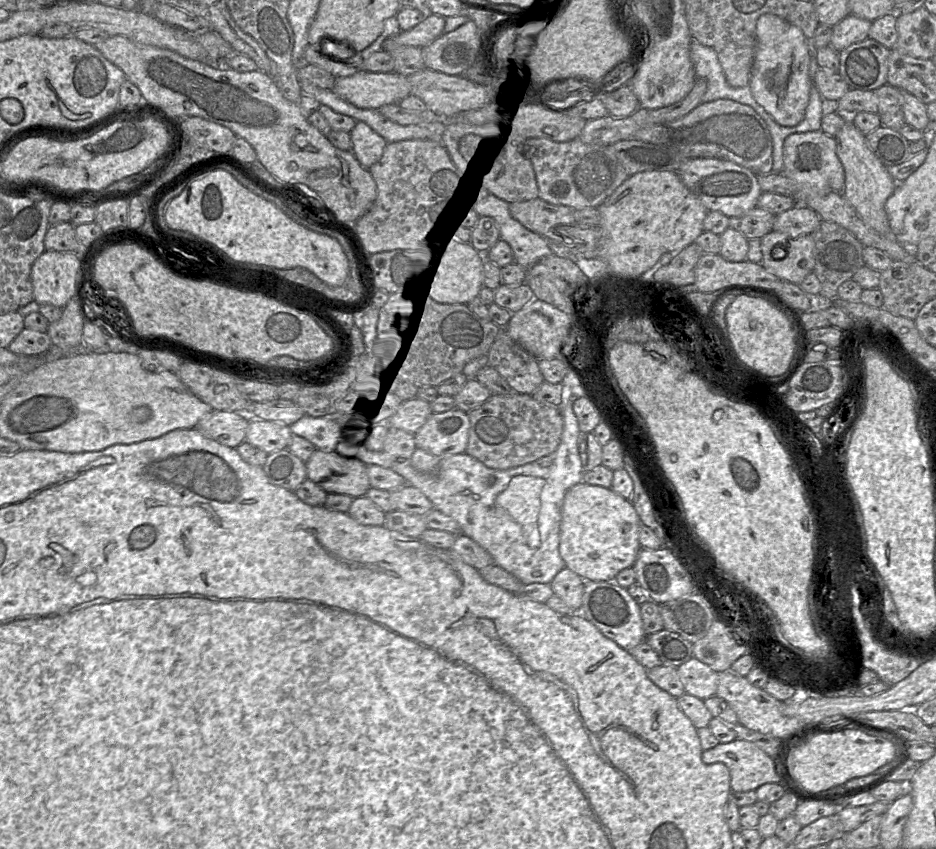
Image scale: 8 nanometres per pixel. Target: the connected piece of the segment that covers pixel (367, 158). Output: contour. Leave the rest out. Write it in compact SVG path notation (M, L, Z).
M357 122L350 132L352 153L364 168L377 163L388 142L364 122Z

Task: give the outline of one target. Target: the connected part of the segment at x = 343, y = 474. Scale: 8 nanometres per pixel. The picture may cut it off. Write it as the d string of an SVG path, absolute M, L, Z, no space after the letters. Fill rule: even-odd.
M317 449L306 462L307 478L326 491L363 497L371 488L369 465L363 459L339 450Z

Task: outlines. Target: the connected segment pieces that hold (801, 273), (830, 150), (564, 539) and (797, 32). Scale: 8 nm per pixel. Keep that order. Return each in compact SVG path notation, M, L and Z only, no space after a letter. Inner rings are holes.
M770 231L760 240L763 267L781 280L800 284L814 270L814 241L811 235L791 238L788 235ZM783 245L786 256L775 259L772 256L774 247Z
M821 129L789 135L783 144L782 174L795 183L792 196L794 207L808 207L808 200L830 192L843 194L845 174L836 154L835 137L825 134Z
M583 481L571 487L562 504L559 552L565 567L584 581L614 581L622 570L632 567L641 550L639 543L641 520L632 503L611 488L589 485Z
M761 15L756 23L755 56L749 86L756 102L781 126L796 126L805 117L810 96L809 67L809 39L801 29L777 15Z

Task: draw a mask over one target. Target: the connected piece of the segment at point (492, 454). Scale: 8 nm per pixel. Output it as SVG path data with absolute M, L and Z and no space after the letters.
M530 394L491 395L483 404L468 412L470 428L466 453L489 468L505 470L552 454L563 432L563 418L557 406L540 402Z

